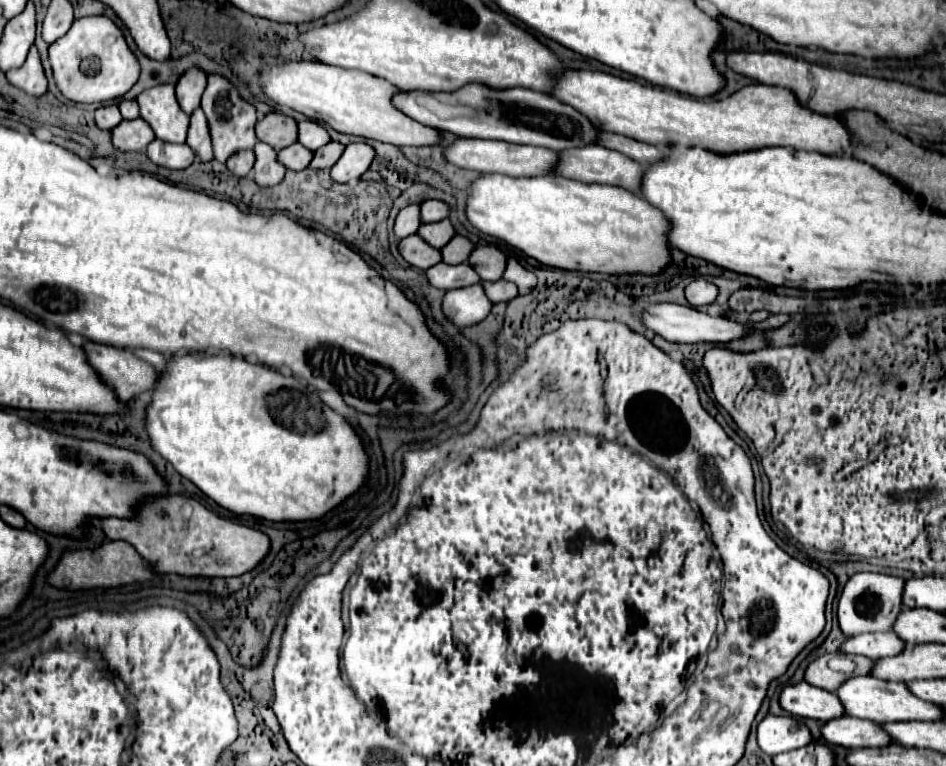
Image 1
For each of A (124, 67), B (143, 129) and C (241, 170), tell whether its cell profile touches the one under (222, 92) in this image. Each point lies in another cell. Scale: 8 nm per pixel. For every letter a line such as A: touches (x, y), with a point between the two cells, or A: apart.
A: apart
B: apart
C: touches (237, 152)

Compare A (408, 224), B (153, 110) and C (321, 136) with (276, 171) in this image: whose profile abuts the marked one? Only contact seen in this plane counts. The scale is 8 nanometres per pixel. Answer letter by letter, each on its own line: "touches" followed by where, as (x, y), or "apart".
A: apart
B: apart
C: apart

